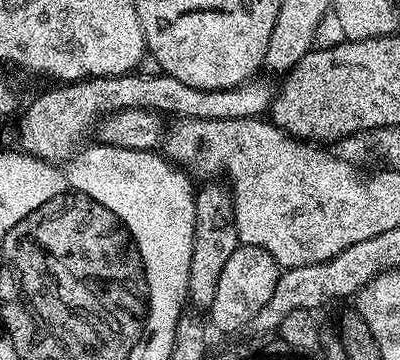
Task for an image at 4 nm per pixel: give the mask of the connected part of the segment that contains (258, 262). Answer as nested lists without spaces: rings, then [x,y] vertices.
[[[239,244],[236,251],[232,251],[228,263],[224,263],[224,271],[220,271],[220,283],[216,283],[216,299],[212,299],[208,316],[209,324],[222,333],[234,333],[237,329],[245,330],[250,321],[269,299],[276,288],[280,274],[279,265],[260,247]]]

